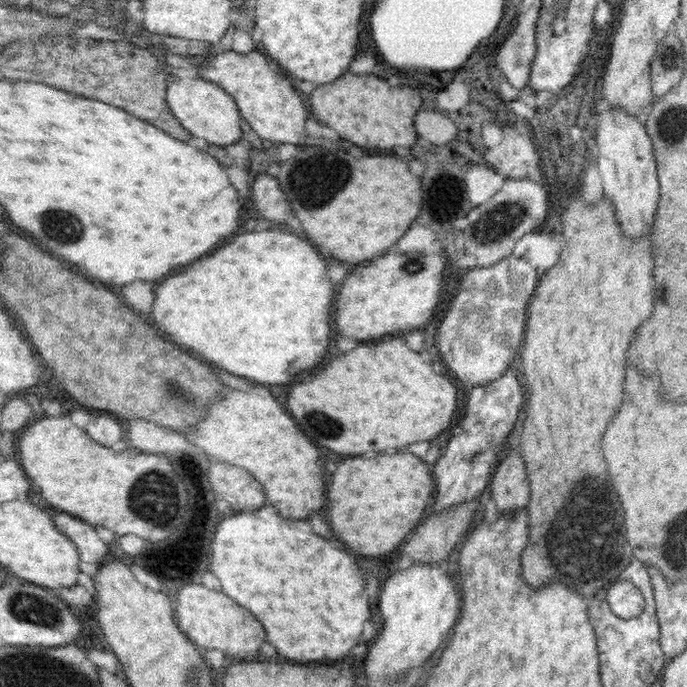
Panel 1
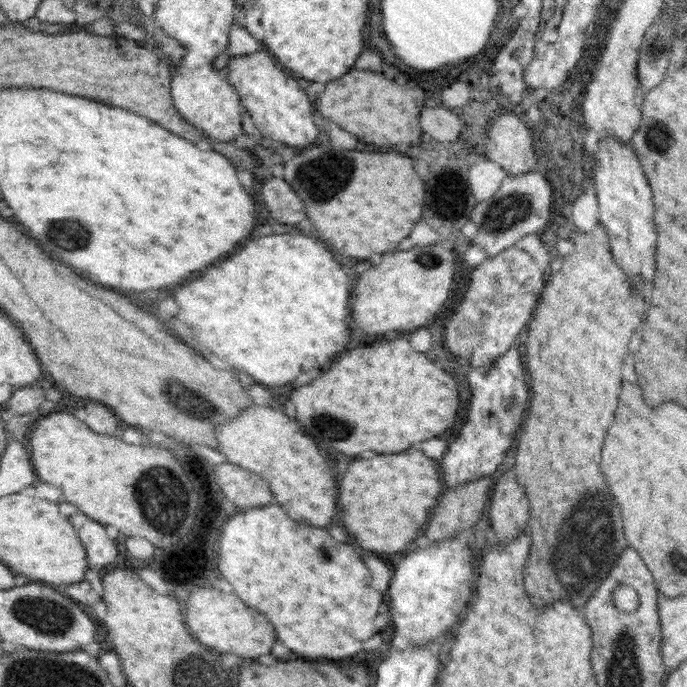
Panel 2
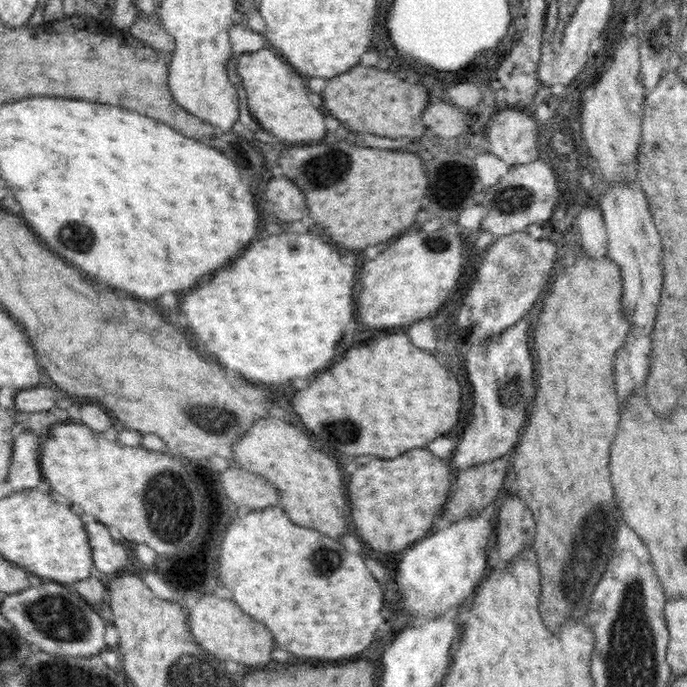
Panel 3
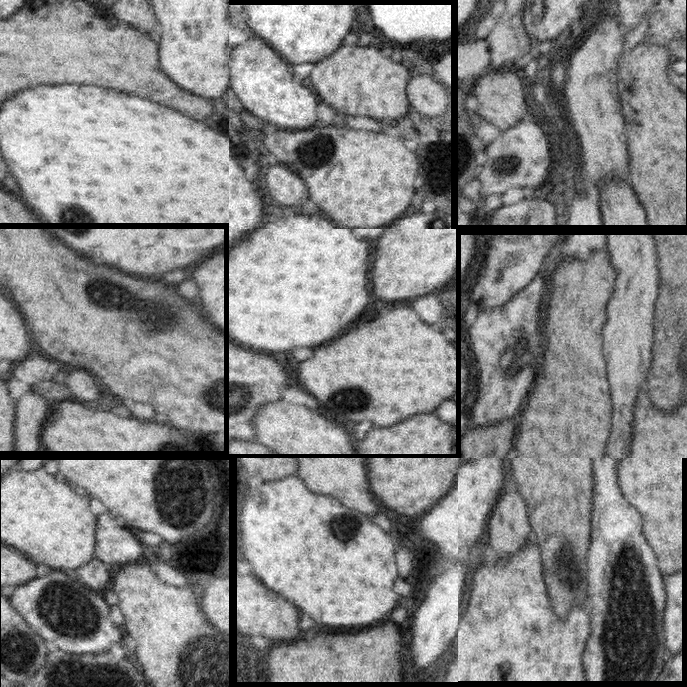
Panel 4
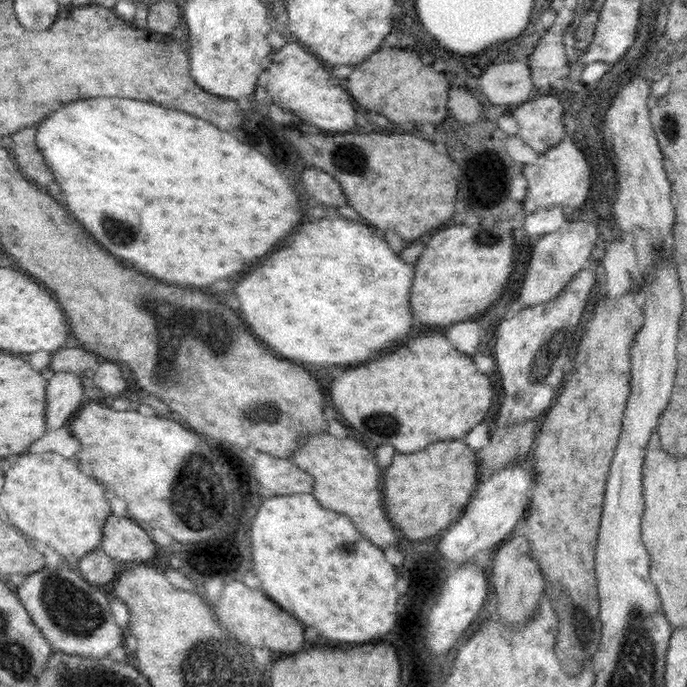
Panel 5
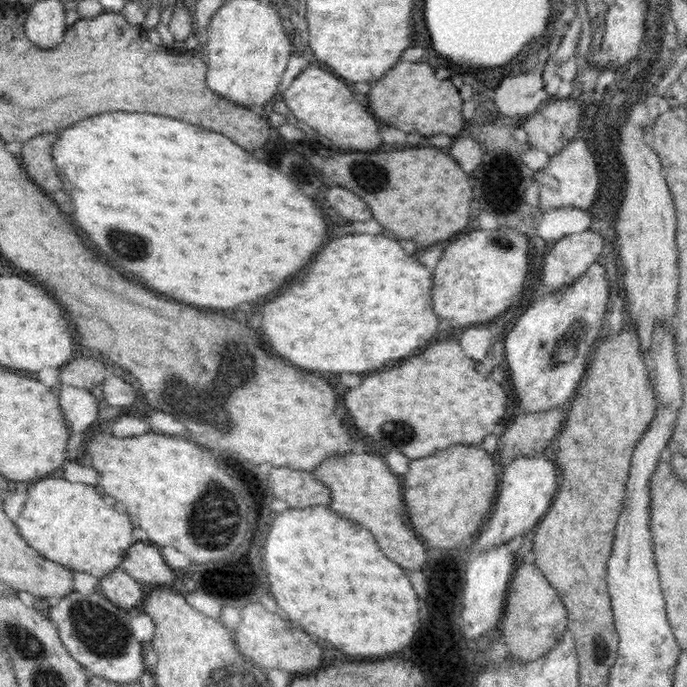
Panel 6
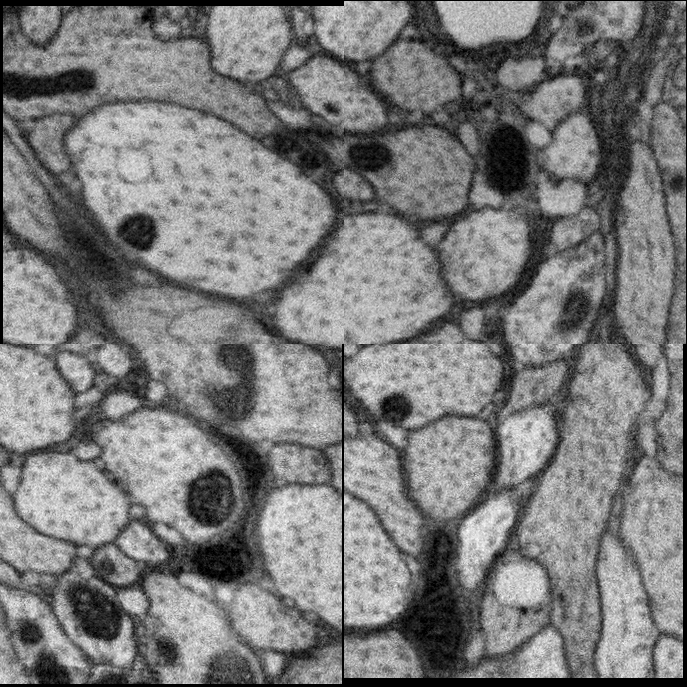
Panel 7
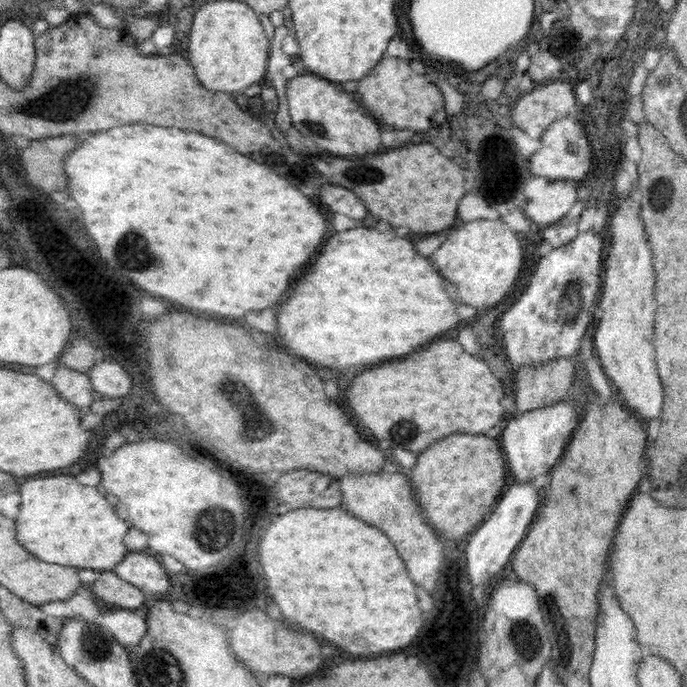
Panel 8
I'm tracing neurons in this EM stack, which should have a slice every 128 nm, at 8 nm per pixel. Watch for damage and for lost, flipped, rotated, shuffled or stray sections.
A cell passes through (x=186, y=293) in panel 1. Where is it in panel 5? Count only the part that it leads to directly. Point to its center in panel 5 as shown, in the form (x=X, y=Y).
(x=341, y=291)

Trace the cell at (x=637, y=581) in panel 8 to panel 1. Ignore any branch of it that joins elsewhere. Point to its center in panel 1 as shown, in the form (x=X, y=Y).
(x=679, y=529)

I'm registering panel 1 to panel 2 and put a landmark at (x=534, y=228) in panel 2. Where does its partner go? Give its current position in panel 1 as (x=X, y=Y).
(x=537, y=226)

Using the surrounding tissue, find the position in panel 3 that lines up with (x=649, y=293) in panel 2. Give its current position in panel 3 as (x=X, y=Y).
(x=651, y=288)

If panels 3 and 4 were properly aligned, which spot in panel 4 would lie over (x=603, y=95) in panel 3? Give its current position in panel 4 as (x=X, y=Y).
(x=585, y=54)

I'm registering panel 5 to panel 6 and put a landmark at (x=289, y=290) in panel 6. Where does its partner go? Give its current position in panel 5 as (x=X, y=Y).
(x=280, y=272)

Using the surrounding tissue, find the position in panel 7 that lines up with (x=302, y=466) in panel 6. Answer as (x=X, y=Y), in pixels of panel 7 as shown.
(x=291, y=442)

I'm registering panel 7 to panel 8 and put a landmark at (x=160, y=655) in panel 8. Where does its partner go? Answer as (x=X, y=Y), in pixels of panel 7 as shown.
(x=166, y=632)

